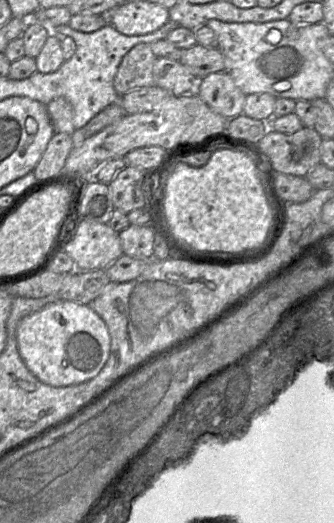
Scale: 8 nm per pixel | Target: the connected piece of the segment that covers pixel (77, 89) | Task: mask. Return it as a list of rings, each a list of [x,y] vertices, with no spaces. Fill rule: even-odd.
[[[169,20],[151,33],[135,36],[127,36],[118,32],[110,23],[90,33],[74,30],[68,24],[52,30],[60,37],[71,37],[76,43],[74,55],[62,64],[60,73],[64,72],[60,89],[63,94],[58,95],[58,97],[66,98],[73,107],[74,128],[80,129],[107,106],[119,100],[119,95],[114,89],[114,78],[123,57],[135,45],[139,43],[151,44],[166,39],[167,35],[177,27],[179,27],[177,23]]]

